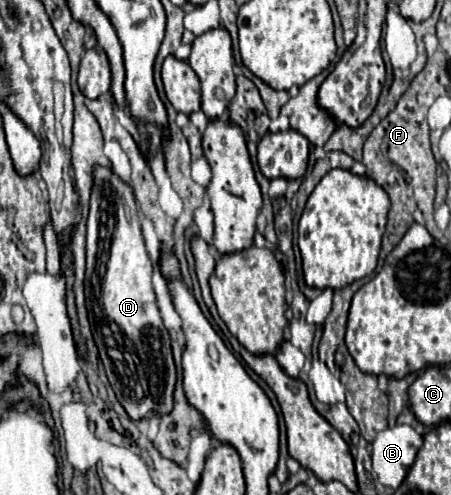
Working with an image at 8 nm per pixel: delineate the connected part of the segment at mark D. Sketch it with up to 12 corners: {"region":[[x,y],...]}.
{"region":[[92,178],[84,294],[132,420],[172,410],[176,368],[134,190]]}

